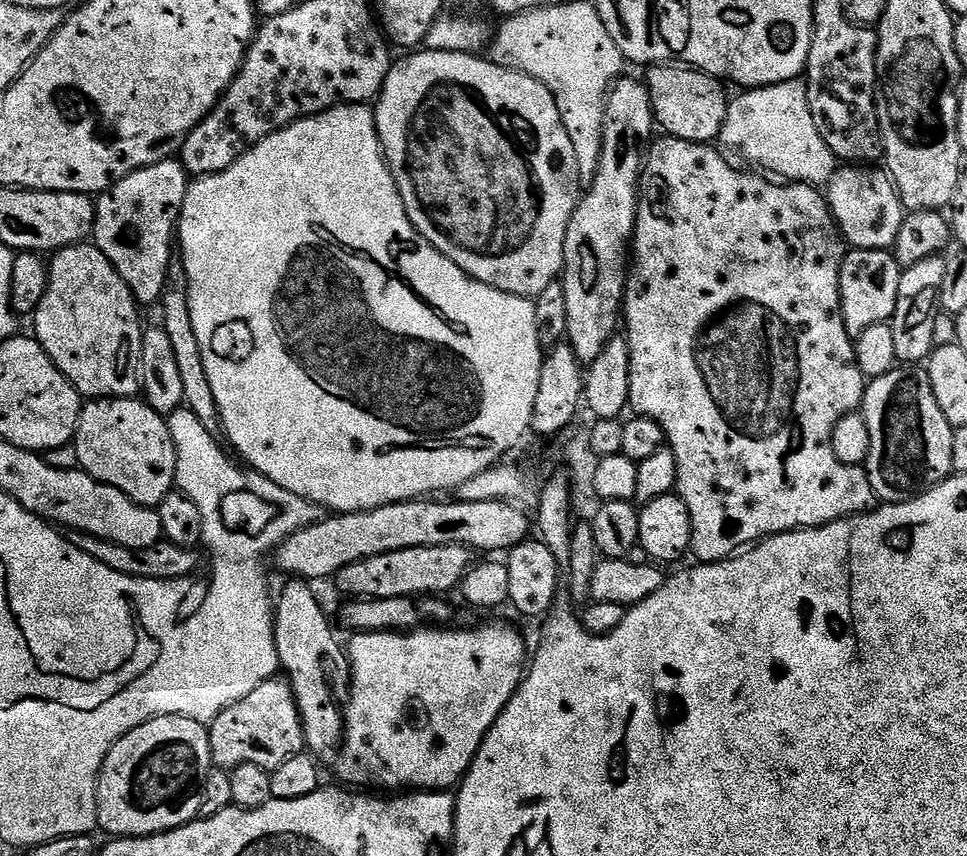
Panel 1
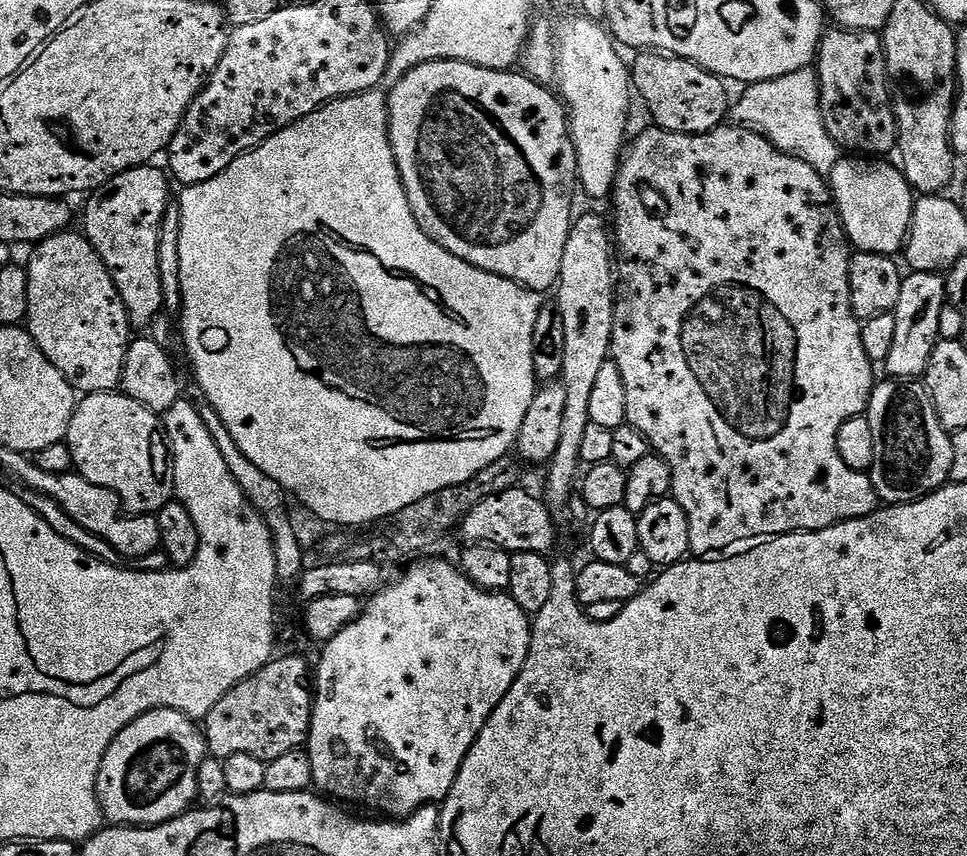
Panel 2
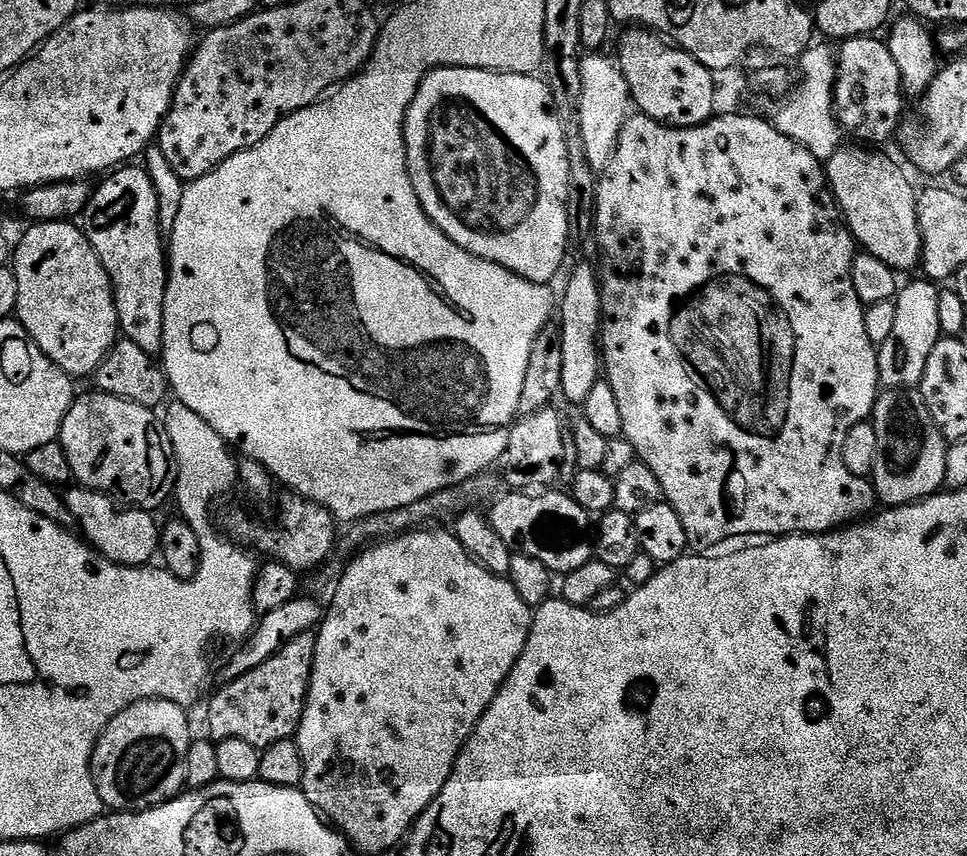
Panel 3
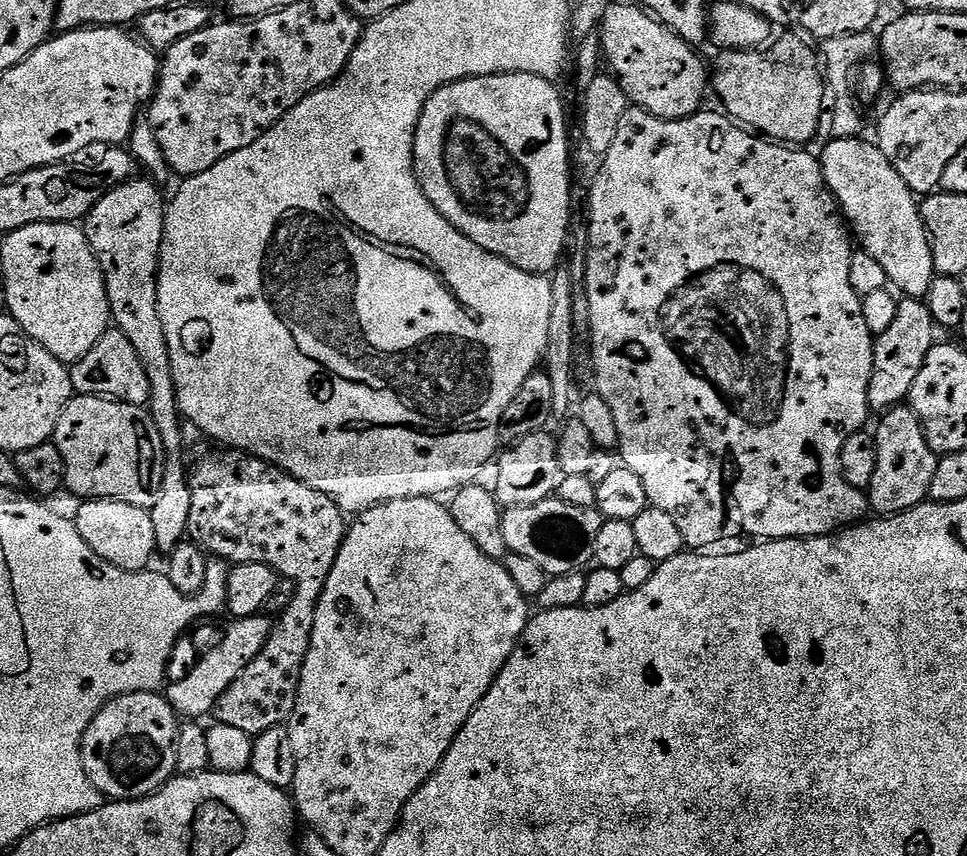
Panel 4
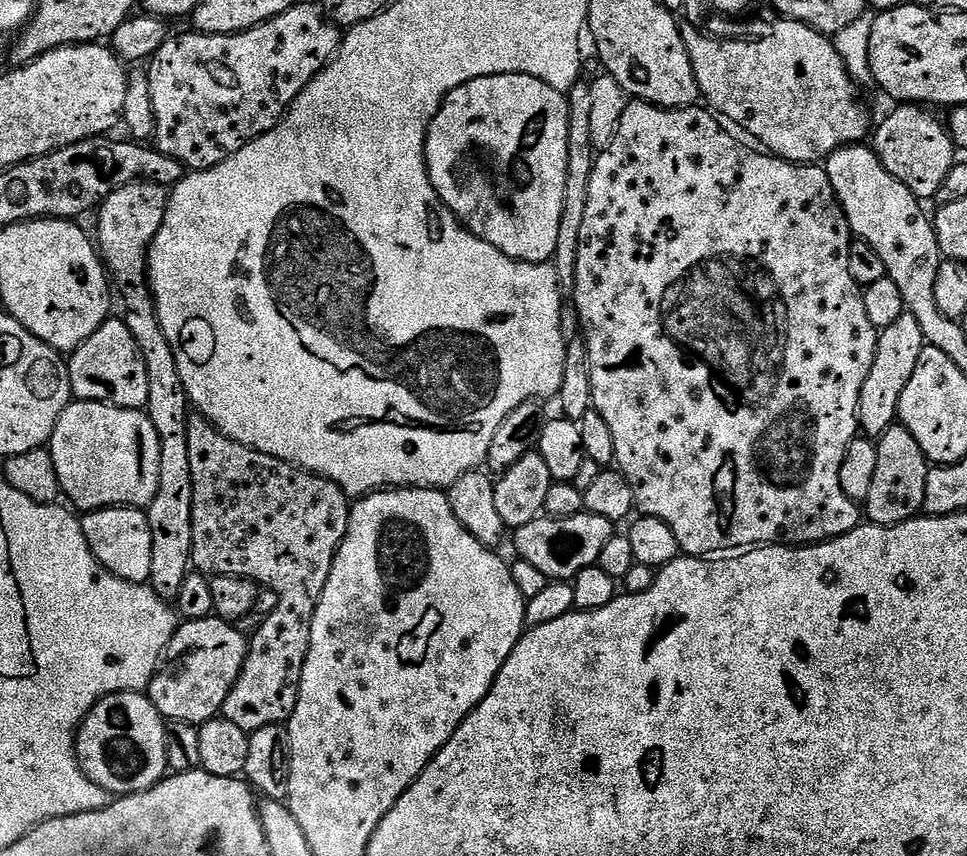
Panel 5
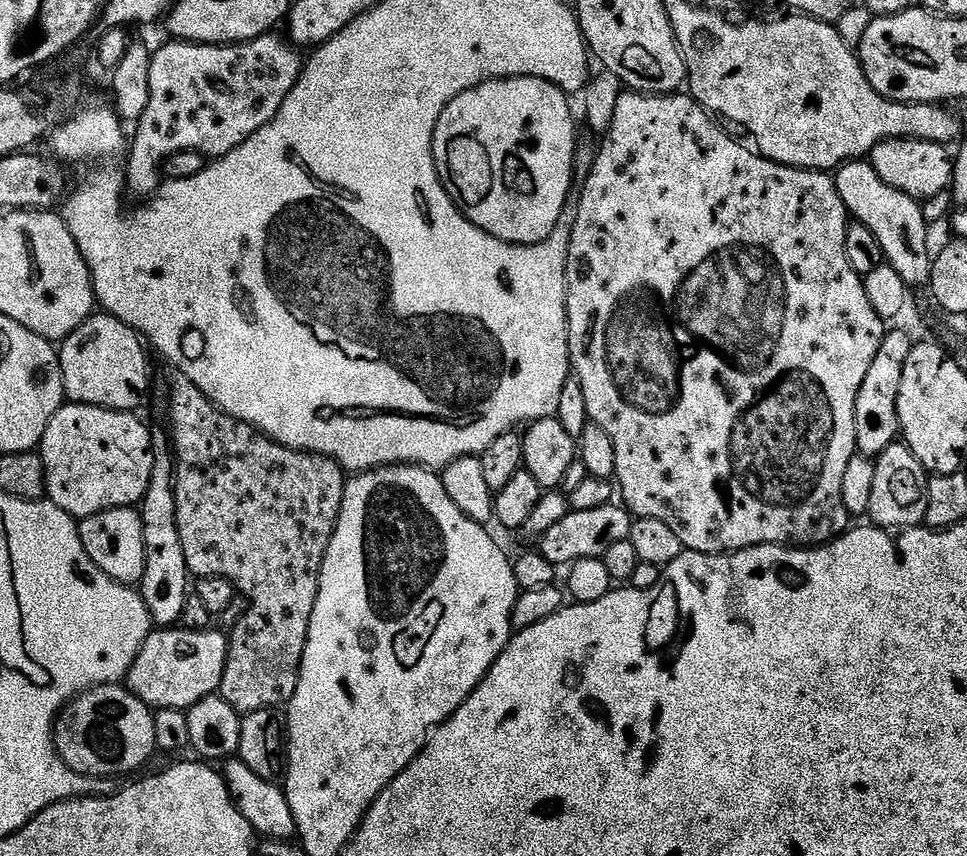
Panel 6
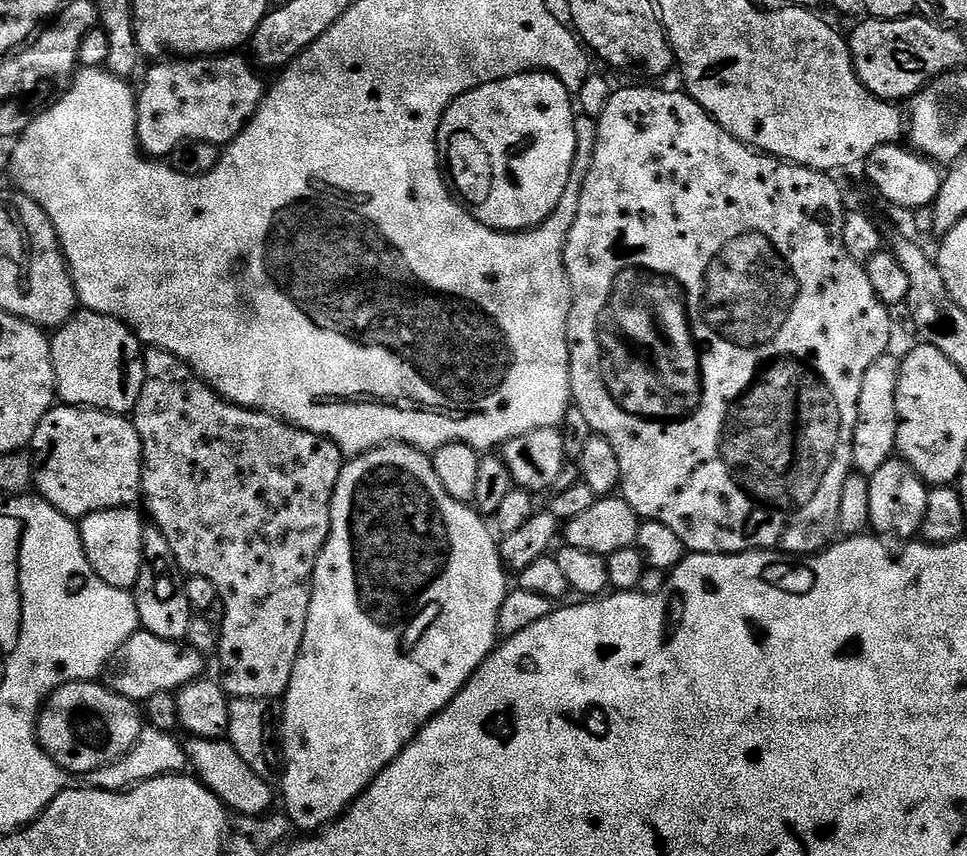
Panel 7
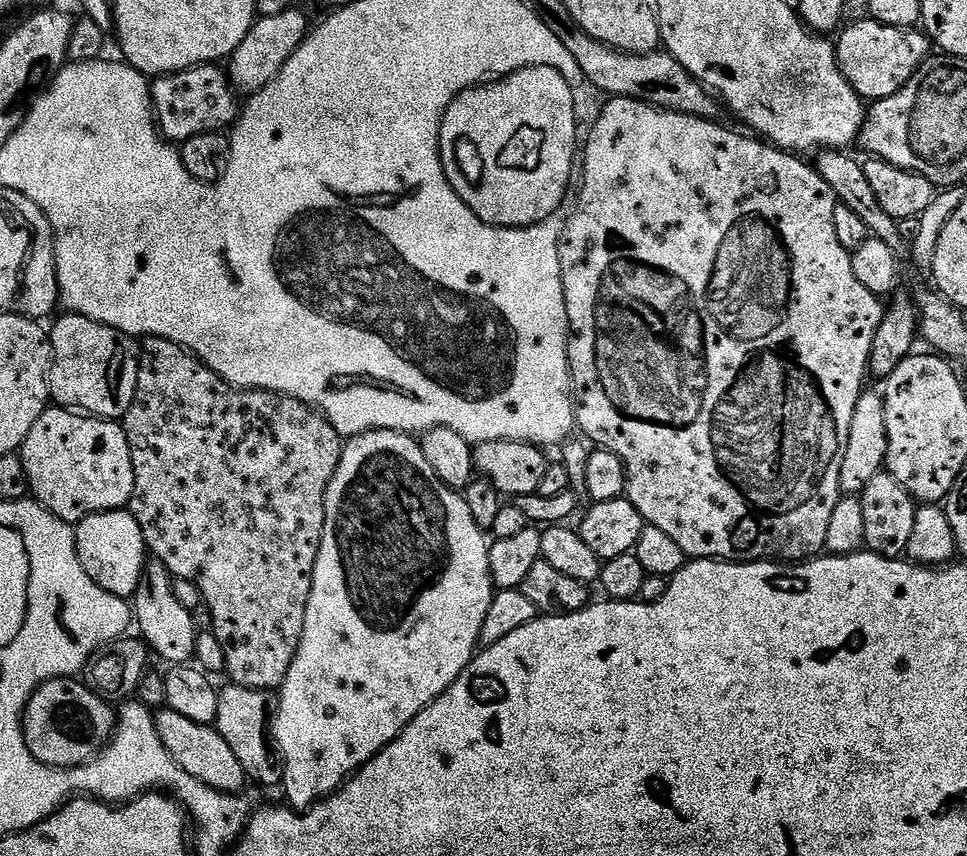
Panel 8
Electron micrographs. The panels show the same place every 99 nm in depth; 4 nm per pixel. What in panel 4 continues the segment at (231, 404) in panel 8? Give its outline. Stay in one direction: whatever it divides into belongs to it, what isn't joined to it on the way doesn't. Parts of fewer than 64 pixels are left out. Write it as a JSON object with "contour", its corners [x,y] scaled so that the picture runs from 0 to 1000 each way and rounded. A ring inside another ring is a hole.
{"contour":[[[223,526],[196,551],[199,585],[194,626],[198,634],[211,641],[216,651],[243,661],[254,657],[271,657],[285,667],[295,679],[306,681],[306,693],[294,710],[294,721],[287,724],[282,738],[267,769],[254,778],[252,786],[230,811],[221,828],[224,842],[246,853],[254,853],[262,862],[270,855],[297,847],[308,815],[308,801],[312,792],[312,778],[321,759],[321,745],[325,741],[325,717],[335,693],[337,675],[345,666],[350,643],[358,625],[358,600],[337,577],[316,568],[308,558],[294,551],[286,542],[262,533],[259,528]]]}

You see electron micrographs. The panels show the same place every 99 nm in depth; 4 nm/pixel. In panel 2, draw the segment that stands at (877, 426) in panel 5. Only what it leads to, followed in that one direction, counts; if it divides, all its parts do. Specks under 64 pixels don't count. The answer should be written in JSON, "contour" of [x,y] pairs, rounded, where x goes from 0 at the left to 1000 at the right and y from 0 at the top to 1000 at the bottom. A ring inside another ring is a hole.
{"contour":[[[943,318],[934,324],[935,333],[925,366],[925,401],[920,404],[920,418],[913,424],[917,438],[929,444],[947,444],[960,433],[962,414],[972,397],[970,371],[978,359],[977,324],[967,318]]]}

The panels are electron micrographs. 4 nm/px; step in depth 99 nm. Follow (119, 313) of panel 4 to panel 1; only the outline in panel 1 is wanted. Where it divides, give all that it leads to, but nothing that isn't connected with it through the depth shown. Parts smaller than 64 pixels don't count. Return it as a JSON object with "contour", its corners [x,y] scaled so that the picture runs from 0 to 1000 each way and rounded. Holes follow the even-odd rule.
{"contour":[[[144,196],[98,230],[99,258],[95,276],[100,290],[114,301],[118,315],[130,329],[142,356],[166,354],[174,311],[180,303],[186,238],[165,238],[164,200]]]}

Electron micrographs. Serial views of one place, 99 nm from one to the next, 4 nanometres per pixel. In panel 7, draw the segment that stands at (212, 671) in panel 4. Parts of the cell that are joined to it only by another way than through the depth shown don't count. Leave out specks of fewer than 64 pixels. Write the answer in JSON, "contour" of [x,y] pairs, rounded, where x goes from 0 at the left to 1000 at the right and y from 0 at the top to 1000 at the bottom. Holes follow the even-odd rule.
{"contour":[[[143,736],[112,772],[110,782],[111,803],[142,820],[152,820],[159,811],[183,810],[196,797],[212,789],[212,766],[198,757],[193,750],[169,748],[154,738]]]}

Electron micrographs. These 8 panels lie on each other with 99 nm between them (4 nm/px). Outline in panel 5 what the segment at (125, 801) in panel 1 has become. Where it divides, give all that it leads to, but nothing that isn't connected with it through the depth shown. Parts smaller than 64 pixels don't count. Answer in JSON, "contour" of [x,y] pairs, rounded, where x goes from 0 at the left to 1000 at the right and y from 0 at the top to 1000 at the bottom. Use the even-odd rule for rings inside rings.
{"contour":[[[145,806],[108,813],[89,834],[79,854],[79,884],[85,900],[114,928],[146,925],[170,910],[175,901],[172,881],[174,846]]]}

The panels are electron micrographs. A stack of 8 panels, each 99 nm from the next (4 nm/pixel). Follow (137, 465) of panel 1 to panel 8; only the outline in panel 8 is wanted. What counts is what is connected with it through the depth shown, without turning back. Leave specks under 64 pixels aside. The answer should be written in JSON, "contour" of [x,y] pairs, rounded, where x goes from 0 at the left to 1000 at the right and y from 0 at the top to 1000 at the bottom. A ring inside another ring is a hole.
{"contour":[[[51,474],[46,478],[39,493],[35,493],[35,502],[31,502],[19,532],[25,541],[29,568],[36,588],[42,589],[69,612],[78,614],[90,603],[102,598],[123,598],[137,588],[139,540],[127,499],[119,491],[105,491],[78,479]]]}

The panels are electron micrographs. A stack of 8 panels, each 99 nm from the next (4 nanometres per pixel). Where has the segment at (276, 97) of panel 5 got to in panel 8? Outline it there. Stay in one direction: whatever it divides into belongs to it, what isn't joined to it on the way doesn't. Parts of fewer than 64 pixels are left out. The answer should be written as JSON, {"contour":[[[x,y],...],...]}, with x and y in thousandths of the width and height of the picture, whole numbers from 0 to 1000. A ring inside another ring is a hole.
{"contour":[[[207,75],[204,79],[164,90],[156,99],[156,105],[159,139],[175,166],[189,166],[201,161],[201,157],[232,154],[239,151],[246,139],[245,109],[235,83],[223,75]]]}

